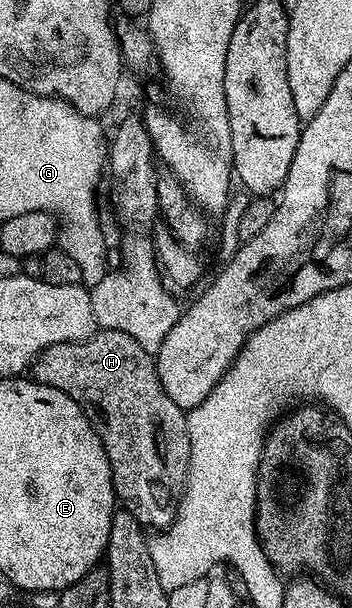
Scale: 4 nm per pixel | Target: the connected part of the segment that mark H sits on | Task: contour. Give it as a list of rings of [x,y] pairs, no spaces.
[[[101,329],[85,341],[55,343],[47,347],[33,360],[31,377],[47,387],[55,387],[55,391],[63,391],[63,395],[75,399],[77,408],[85,412],[85,419],[91,423],[96,440],[101,442],[102,454],[111,463],[113,490],[117,492],[117,500],[124,512],[130,513],[146,530],[168,529],[185,492],[191,439],[186,410],[176,406],[171,395],[163,391],[154,354],[139,347],[139,343],[123,331]]]

